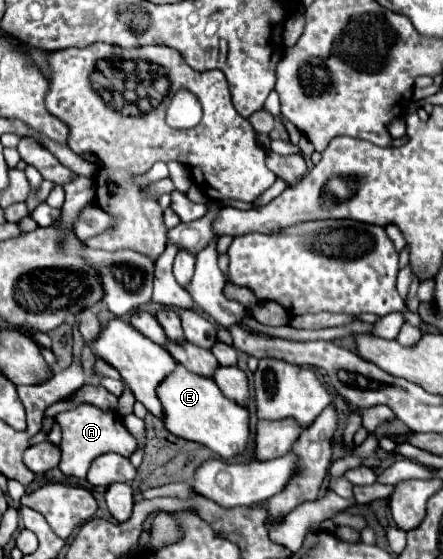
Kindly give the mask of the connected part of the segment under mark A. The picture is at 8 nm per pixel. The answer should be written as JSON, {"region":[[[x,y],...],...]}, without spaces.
{"region":[[[78,404],[66,412],[60,412],[54,420],[62,430],[60,470],[66,476],[86,478],[86,472],[88,472],[92,460],[98,458],[100,454],[116,452],[124,458],[130,458],[132,452],[136,450],[136,438],[126,430],[122,416],[118,412],[104,412],[92,404]]]}

